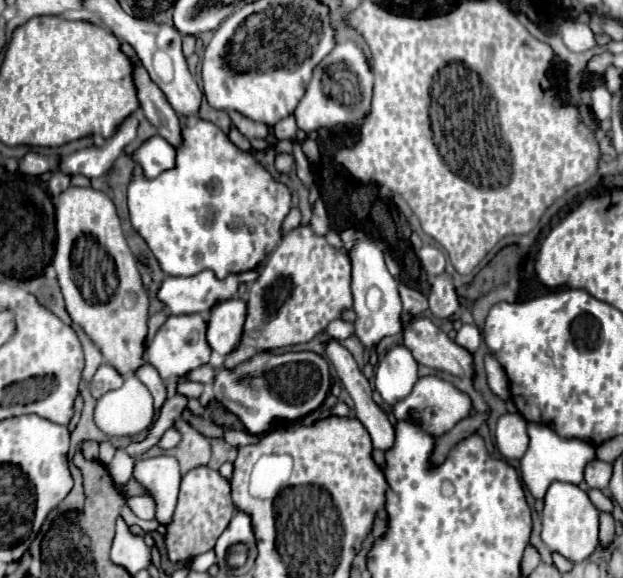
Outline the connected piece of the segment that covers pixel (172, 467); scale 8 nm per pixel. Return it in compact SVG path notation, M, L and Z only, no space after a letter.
M168 455L136 459L132 475L156 501L156 521L162 527L168 527L168 523L172 523L172 511L176 509L176 497L182 479L178 461Z

